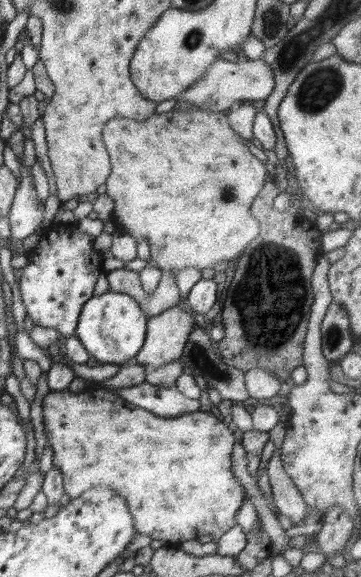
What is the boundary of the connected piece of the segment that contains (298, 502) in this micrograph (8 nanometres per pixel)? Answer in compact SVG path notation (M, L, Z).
M279 421L269 432L269 440L275 445L274 453L269 460L267 474L270 481L271 493L278 513L286 516L292 526L298 525L306 519L309 507L304 503L300 491L290 481L283 468L281 458L283 440L287 432L286 423Z

